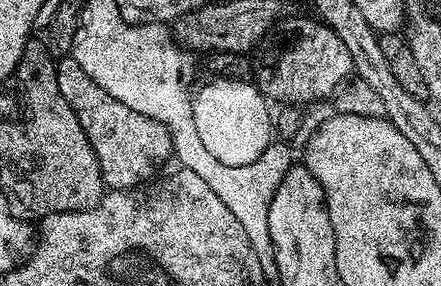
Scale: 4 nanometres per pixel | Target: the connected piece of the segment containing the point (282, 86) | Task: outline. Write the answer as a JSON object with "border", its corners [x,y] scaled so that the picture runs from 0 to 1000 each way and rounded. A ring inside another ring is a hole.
{"border":[[[726,70],[673,73],[637,129],[637,189],[621,213],[601,213],[583,241],[578,294],[612,357],[649,353],[655,367],[701,367],[707,353],[753,343],[803,252],[794,182],[787,178],[760,108]]]}

